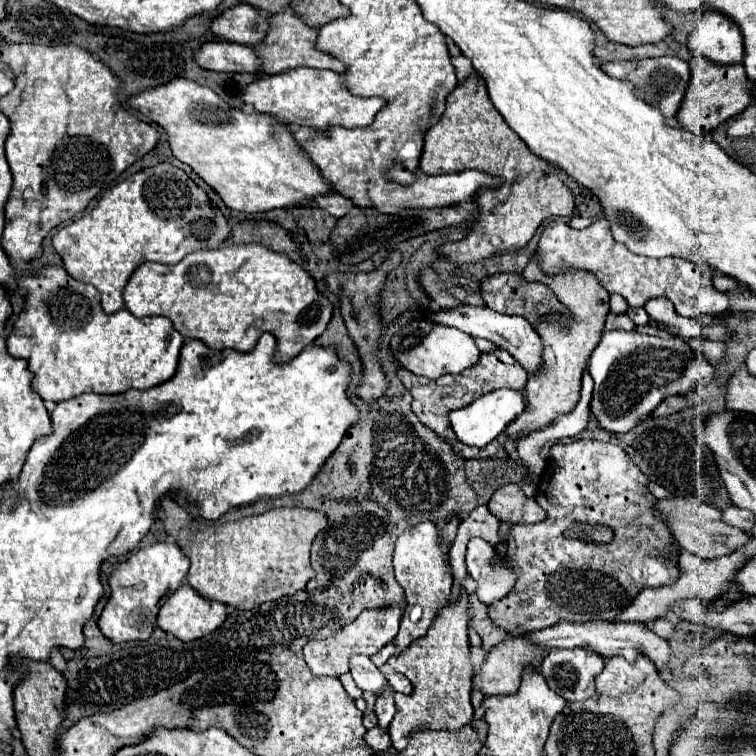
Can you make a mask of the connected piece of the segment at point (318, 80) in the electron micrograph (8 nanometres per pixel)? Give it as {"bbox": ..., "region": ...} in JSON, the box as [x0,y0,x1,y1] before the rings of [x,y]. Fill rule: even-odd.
{"bbox":[244,67,384,129],"region":[[[298,67],[280,75],[270,75],[254,81],[244,91],[244,103],[252,105],[258,113],[272,113],[278,115],[288,125],[300,127],[314,127],[314,129],[328,129],[328,127],[368,127],[374,115],[384,107],[384,99],[380,97],[358,97],[348,91],[344,85],[342,73],[336,71],[322,71],[310,67]]]}

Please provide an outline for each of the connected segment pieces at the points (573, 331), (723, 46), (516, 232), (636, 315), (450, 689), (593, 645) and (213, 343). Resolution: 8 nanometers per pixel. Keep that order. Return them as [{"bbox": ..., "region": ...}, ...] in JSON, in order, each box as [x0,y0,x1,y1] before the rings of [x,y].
[{"bbox":[504,259,610,437],"region":[[[530,259],[522,277],[530,283],[538,281],[550,287],[554,295],[558,297],[558,301],[568,309],[568,313],[562,315],[562,313],[550,311],[548,315],[538,317],[538,321],[532,325],[544,345],[542,365],[536,373],[530,375],[526,383],[526,389],[524,389],[524,395],[528,401],[526,411],[516,421],[512,421],[512,425],[508,425],[508,429],[504,431],[504,435],[514,435],[514,437],[522,437],[526,433],[538,431],[550,421],[554,421],[556,415],[562,415],[574,409],[574,405],[580,399],[582,373],[586,369],[586,363],[592,351],[596,349],[602,337],[604,319],[608,315],[608,297],[610,297],[608,291],[596,281],[596,277],[592,277],[592,273],[566,271],[560,277],[546,277],[540,271],[540,265],[536,263],[536,259]]]},{"bbox":[688,11,744,63],"region":[[[706,11],[688,37],[688,47],[696,57],[714,63],[740,63],[744,59],[744,41],[740,27],[724,13]]]},{"bbox":[420,73,574,263],"region":[[[472,73],[448,95],[444,115],[440,117],[440,121],[436,125],[432,125],[426,131],[424,151],[422,151],[422,159],[420,159],[420,171],[426,175],[454,173],[454,171],[462,171],[462,169],[480,169],[490,175],[502,175],[506,179],[506,183],[502,187],[498,187],[496,191],[488,189],[488,191],[480,193],[480,197],[476,199],[476,205],[480,207],[480,217],[466,239],[462,239],[460,243],[448,243],[448,245],[440,247],[440,253],[450,257],[454,263],[474,263],[474,261],[480,261],[480,259],[486,259],[492,255],[514,253],[514,251],[522,249],[534,237],[538,225],[546,217],[570,215],[574,209],[574,193],[570,187],[566,187],[562,183],[562,179],[558,177],[558,169],[552,163],[536,157],[520,141],[520,137],[508,127],[504,117],[494,109],[490,97],[488,97],[488,91],[486,91],[486,81],[478,73]]]},{"bbox":[626,307,650,327],"region":[[[638,307],[638,309],[628,309],[626,315],[632,319],[632,323],[634,323],[636,327],[646,327],[646,325],[650,323],[650,317],[648,317],[648,313],[646,313],[642,307]]]},{"bbox":[388,593,472,749],"region":[[[464,593],[456,603],[448,603],[428,629],[424,637],[412,641],[412,645],[388,659],[388,665],[406,675],[412,685],[412,695],[396,693],[396,715],[388,727],[388,735],[394,749],[404,749],[412,733],[434,729],[434,731],[458,731],[472,721],[470,705],[470,645],[468,645],[468,593]]]},{"bbox":[528,621,672,671],"region":[[[560,621],[558,625],[546,627],[542,631],[534,631],[528,633],[528,639],[532,639],[536,645],[544,645],[544,647],[558,647],[558,649],[588,649],[604,659],[608,657],[624,657],[630,663],[636,661],[636,657],[642,653],[648,659],[652,659],[652,663],[658,667],[658,671],[668,669],[668,661],[672,657],[670,645],[666,639],[658,637],[656,633],[652,633],[646,625],[640,623],[630,623],[630,625],[612,625],[612,623],[604,623],[604,621],[588,621],[588,623],[568,623],[568,621]]]},{"bbox":[124,243,332,363],"region":[[[262,243],[248,245],[224,245],[214,251],[194,251],[186,255],[176,265],[162,263],[142,263],[130,277],[124,289],[126,309],[136,317],[164,315],[174,323],[174,329],[188,339],[200,339],[210,349],[234,349],[252,351],[262,333],[272,333],[276,337],[276,361],[286,363],[298,355],[304,347],[312,345],[330,323],[332,303],[318,291],[316,281],[310,277],[302,265],[296,265],[286,253],[276,253]]]}]

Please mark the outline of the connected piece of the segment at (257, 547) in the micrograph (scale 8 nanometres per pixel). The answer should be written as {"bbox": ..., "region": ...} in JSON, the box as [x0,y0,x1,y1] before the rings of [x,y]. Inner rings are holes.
{"bbox":[162,497,328,609],"region":[[[164,497],[162,507],[166,511],[166,533],[190,559],[188,583],[206,599],[238,609],[252,609],[306,589],[306,583],[314,577],[310,547],[318,531],[328,523],[328,517],[320,511],[282,507],[232,523],[206,523],[192,517],[192,513],[172,497]]]}

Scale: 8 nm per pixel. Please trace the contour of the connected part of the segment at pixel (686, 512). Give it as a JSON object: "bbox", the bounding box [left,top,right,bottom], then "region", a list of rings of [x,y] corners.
{"bbox":[656,497,750,559],"region":[[[674,497],[668,501],[658,501],[656,507],[668,517],[668,527],[670,527],[672,535],[676,537],[678,545],[684,551],[698,555],[700,559],[716,559],[716,557],[734,553],[738,547],[742,547],[750,541],[748,533],[726,525],[722,521],[722,513],[716,507],[704,503],[696,497]]]}

